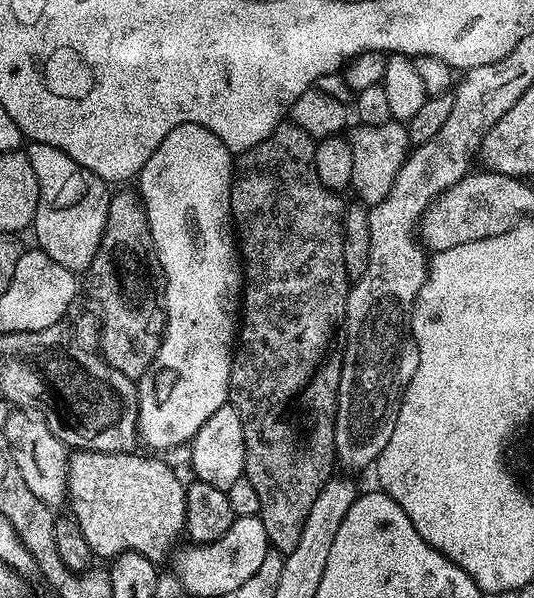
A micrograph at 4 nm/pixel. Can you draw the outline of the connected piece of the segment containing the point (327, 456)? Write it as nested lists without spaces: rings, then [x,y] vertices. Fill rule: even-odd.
[[[284,121],[260,145],[237,156],[230,181],[230,213],[240,244],[244,286],[240,326],[230,360],[228,403],[240,413],[244,425],[244,477],[252,481],[252,489],[260,497],[257,516],[264,525],[267,544],[283,556],[296,549],[312,501],[335,474],[334,422],[343,353],[340,336],[346,326],[346,298],[352,286],[344,265],[344,203],[316,177],[315,146],[313,135]]]

